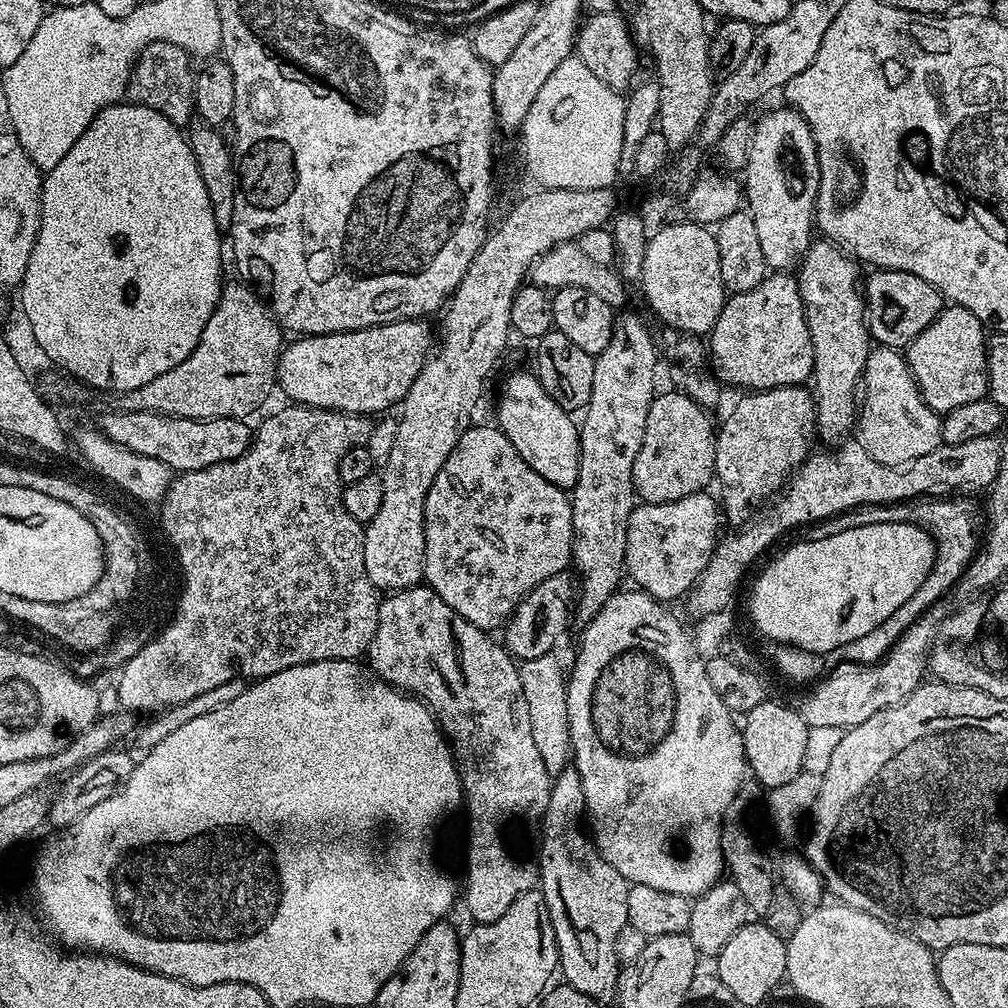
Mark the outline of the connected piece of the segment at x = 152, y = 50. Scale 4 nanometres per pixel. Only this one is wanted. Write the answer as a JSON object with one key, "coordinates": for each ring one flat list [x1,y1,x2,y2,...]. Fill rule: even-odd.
{"coordinates":[[150,42,142,54,138,54,136,64,132,67,132,73,128,79,127,99,134,104,141,104,150,110,158,110,171,124,184,126,193,119,194,105,192,102,192,81,194,79,193,61,190,59,186,50,182,46,174,46,174,42]]}

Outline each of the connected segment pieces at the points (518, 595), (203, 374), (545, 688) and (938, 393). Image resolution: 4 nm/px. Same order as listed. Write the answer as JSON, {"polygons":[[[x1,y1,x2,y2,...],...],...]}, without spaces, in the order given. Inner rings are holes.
{"polygons":[[[491,423,490,425,478,424,468,427,458,438,454,450,450,450,450,458,442,462,442,470,438,470,430,486,430,494,426,494,423,583,432,588,434,594,438,594,438,598,442,598,446,606,450,606,450,610,462,614,466,622,485,630,493,630,492,628,498,627,500,623,501,627,511,617,516,611,517,604,528,595,530,590,538,586,538,582,546,582,546,578,565,571,572,564,572,502,565,489,546,482,546,478,542,478,542,474,538,474,538,470,534,470,534,466,530,466,530,462,526,462,526,458,522,458,518,450,514,450,514,442,510,442,510,438,506,438,506,434,500,431,499,427]],[[243,282,225,283,220,289,220,301,210,314,210,322,198,338,198,346,174,370,158,374,154,382,146,382,136,390,115,397,117,409,125,412,160,412,164,416,181,416,191,420,210,418,251,417,251,412,271,394,276,384,276,363,282,351,282,329,275,316,266,307,265,301,249,285]],[[549,654,542,658,525,660,519,665,520,677,522,678,522,694,526,694,526,706,530,706,530,730,534,730,534,743,538,746,538,754,542,754,542,762,553,778,559,776,562,769,569,767,572,760,566,668,563,668,554,657,555,655]],[[949,303,944,307,938,318,908,345,906,359,920,387,920,397,937,414,954,410,954,406,966,406,966,402,978,402,988,395,986,326,961,304]]]}

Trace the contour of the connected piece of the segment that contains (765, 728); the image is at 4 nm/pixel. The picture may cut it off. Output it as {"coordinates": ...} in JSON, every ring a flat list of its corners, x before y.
{"coordinates":[[767,698,749,710,743,720,744,758,751,775,753,772,765,784,765,789,782,786,782,782,790,782,790,778,804,771,809,726,795,707,787,708,773,698]]}

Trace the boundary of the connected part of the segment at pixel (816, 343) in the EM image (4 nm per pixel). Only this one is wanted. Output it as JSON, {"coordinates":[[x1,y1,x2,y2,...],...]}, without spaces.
{"coordinates":[[823,238,813,239,808,252,804,255,804,259,798,268,798,279,800,282,800,297,804,303,804,313,806,314,806,326,810,330,810,342,814,346,814,370,810,381,811,387,814,389,814,399,816,401,816,430,819,439,825,440,825,445,839,446,853,435,854,429,858,424,858,401,855,398,855,390,862,383,864,375,864,367,866,366,866,358,870,351,870,337,868,335,868,321,864,315,864,298,862,295,862,275,860,276,861,265,857,263,848,253,837,248,831,240]]}

